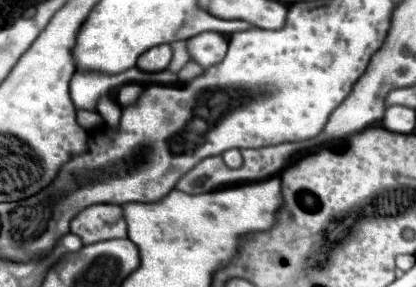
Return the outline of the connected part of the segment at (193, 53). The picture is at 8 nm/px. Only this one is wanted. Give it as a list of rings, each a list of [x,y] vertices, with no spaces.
[[[200,33],[200,35],[194,35],[192,39],[188,39],[186,47],[188,47],[192,61],[196,61],[200,67],[208,69],[224,59],[228,43],[220,33]]]

